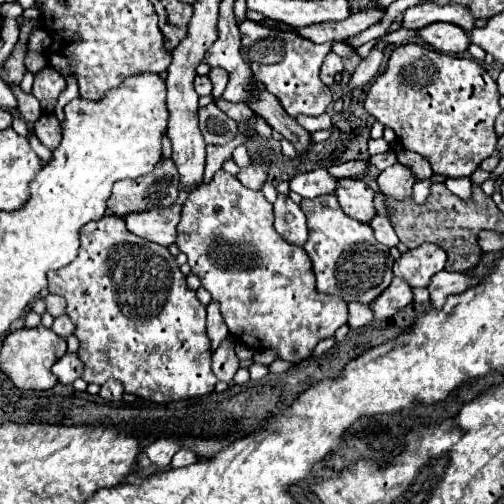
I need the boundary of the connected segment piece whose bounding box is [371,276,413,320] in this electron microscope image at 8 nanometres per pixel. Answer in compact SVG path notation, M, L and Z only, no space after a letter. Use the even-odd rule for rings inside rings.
M399 276L393 278L393 282L389 284L389 288L371 304L375 318L385 320L391 318L397 310L405 308L407 304L413 302L413 290L409 284L405 284L405 280L401 280Z

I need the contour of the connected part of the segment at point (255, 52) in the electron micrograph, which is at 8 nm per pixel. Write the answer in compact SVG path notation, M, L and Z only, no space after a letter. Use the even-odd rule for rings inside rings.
M251 20L239 22L239 30L243 60L251 66L257 80L279 98L281 106L291 118L295 118L297 114L319 116L325 112L325 108L331 104L331 90L321 82L319 68L335 42L315 44L293 32L273 30Z

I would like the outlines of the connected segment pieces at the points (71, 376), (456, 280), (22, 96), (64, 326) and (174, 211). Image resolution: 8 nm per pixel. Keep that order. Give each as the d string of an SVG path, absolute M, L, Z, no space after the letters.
M67 352L65 356L61 356L55 364L53 364L53 374L59 378L61 384L71 384L77 378L81 378L83 374L83 362L79 360L77 354Z
M437 272L433 278L431 278L431 284L429 284L429 294L431 294L431 304L441 310L447 296L453 296L453 294L461 294L465 292L465 288L471 288L471 286L477 286L481 284L483 278L471 278L467 274L457 274L457 272Z
M11 86L11 88L13 88L13 92L15 92L15 96L17 96L17 102L19 102L17 108L19 108L23 120L35 124L35 122L41 118L41 106L39 106L37 98L31 96L31 94L25 94L19 86Z
M63 314L63 316L55 318L55 322L53 322L51 330L53 330L53 332L57 332L59 336L67 338L67 336L71 336L71 334L73 334L73 322L69 320L69 316L67 316L67 314Z
M179 196L179 200L173 206L145 210L145 212L131 212L129 216L125 216L127 228L129 228L129 232L133 232L149 242L169 246L177 238L175 228L179 224L183 204L185 204L185 196Z

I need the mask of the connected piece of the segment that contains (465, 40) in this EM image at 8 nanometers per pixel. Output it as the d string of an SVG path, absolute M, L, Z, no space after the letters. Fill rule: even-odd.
M429 24L427 28L419 30L419 36L423 42L445 54L461 54L471 44L469 34L455 24Z

